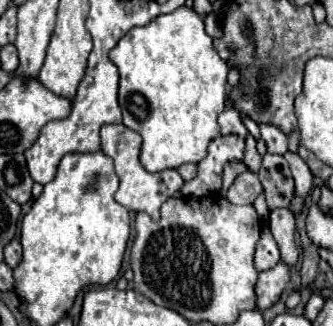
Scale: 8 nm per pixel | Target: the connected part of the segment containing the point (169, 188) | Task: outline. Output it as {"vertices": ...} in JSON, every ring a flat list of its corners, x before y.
{"vertices":[[107,124,101,128,101,150,113,160,115,172,119,176,119,190,115,194,115,200,125,208,147,212,151,218,159,220,161,204,183,186,183,178,173,168,167,168,163,172,147,172,139,160,141,144,141,136,123,124]]}

